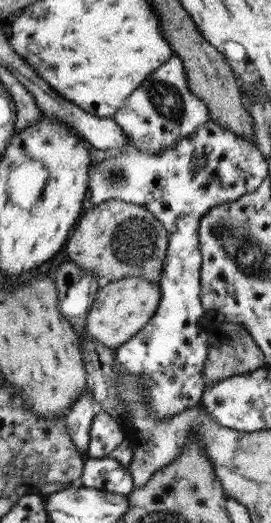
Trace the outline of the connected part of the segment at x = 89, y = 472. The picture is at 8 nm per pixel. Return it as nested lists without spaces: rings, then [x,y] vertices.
[[[86,457],[77,483],[86,488],[108,491],[116,495],[127,496],[133,490],[127,467],[110,457]]]

